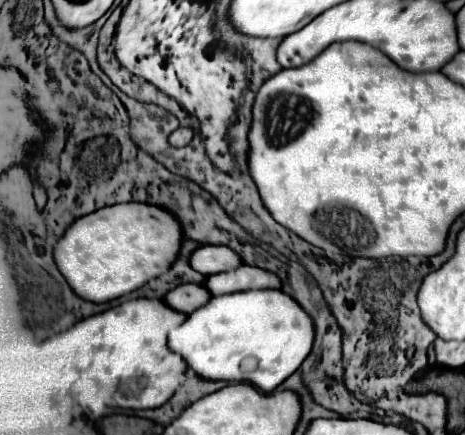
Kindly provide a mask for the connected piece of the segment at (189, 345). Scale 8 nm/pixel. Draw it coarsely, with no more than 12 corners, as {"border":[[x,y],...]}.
{"border":[[282,290],[214,296],[168,346],[206,380],[274,392],[314,344]]}

